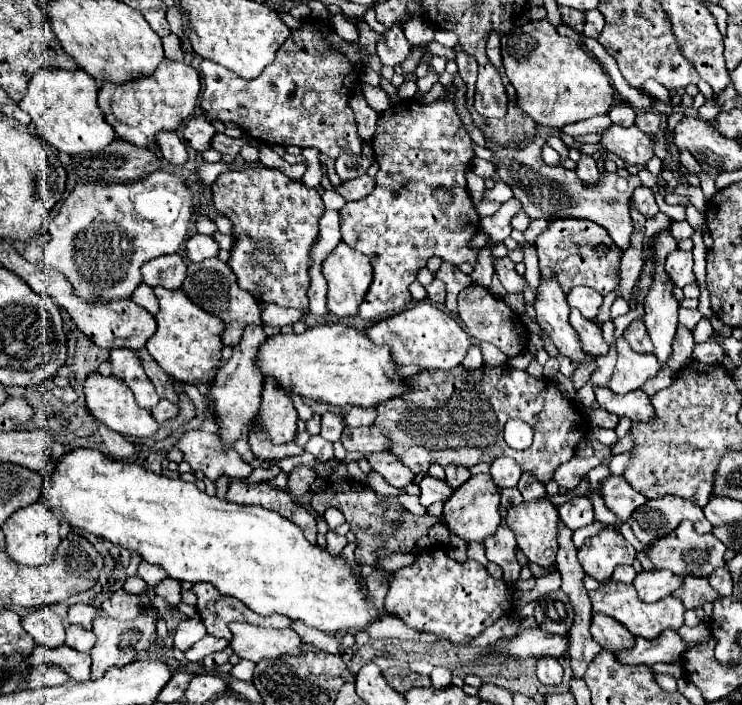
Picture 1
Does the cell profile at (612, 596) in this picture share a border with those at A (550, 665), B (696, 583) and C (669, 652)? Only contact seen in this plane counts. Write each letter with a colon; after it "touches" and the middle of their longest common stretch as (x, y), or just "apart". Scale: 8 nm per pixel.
A: apart
B: touches (680, 600)
C: touches (657, 637)

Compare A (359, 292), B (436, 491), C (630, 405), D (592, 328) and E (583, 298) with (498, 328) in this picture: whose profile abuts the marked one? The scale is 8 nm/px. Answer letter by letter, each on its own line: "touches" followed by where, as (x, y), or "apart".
A: apart
B: apart
C: apart
D: apart
E: apart

